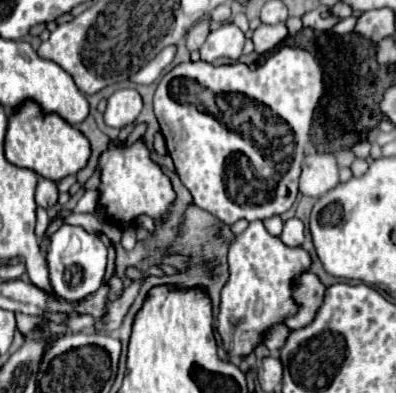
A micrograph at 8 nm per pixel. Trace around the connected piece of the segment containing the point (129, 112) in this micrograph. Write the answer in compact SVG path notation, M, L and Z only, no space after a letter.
M120 89L108 97L108 107L104 111L104 121L110 127L124 127L142 111L142 97L136 89Z

